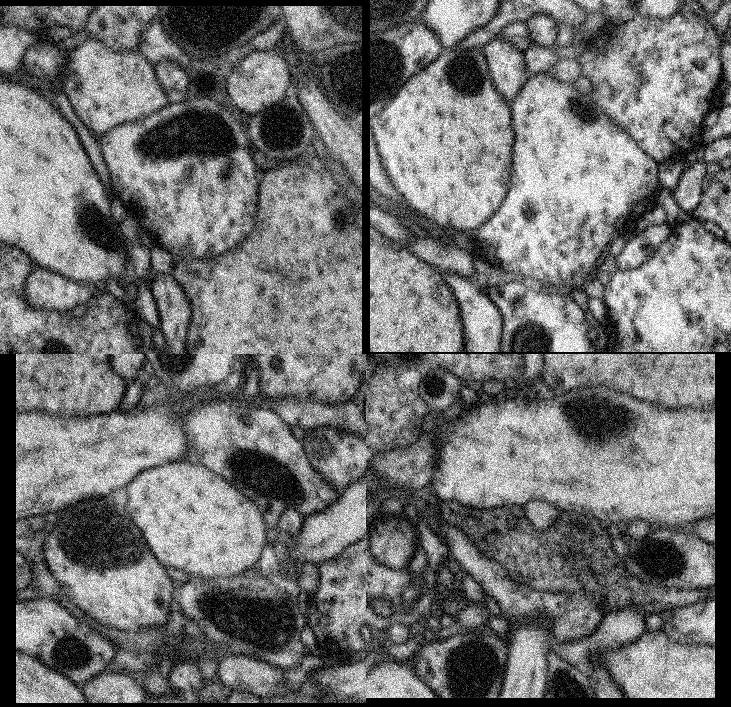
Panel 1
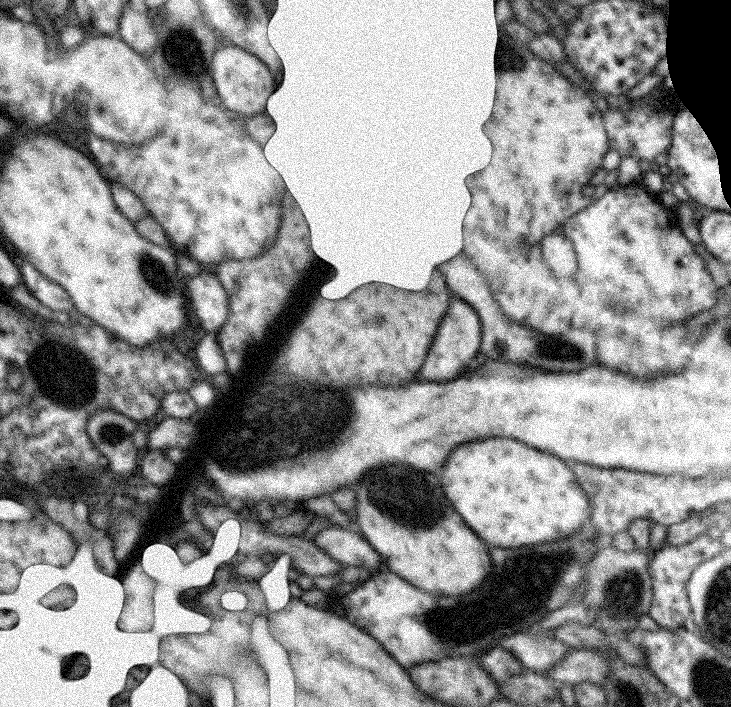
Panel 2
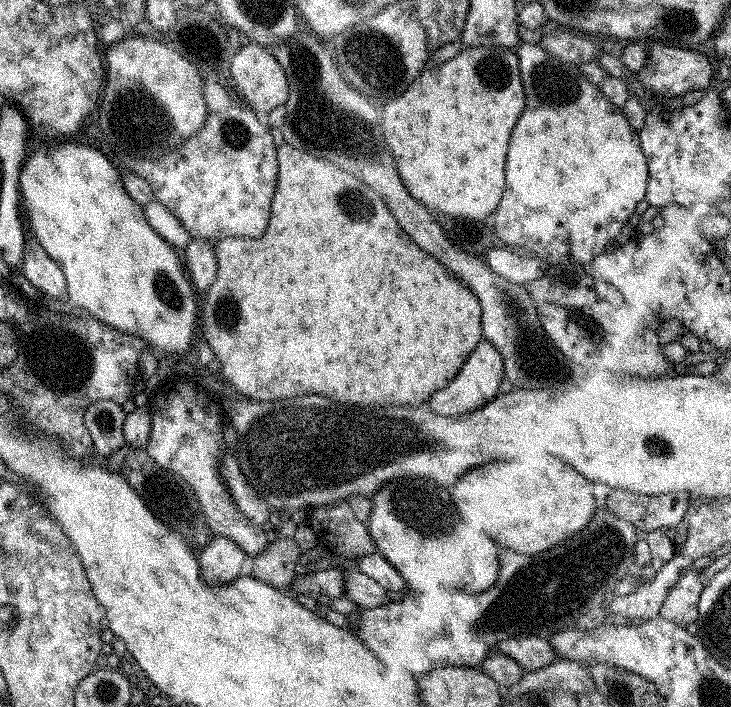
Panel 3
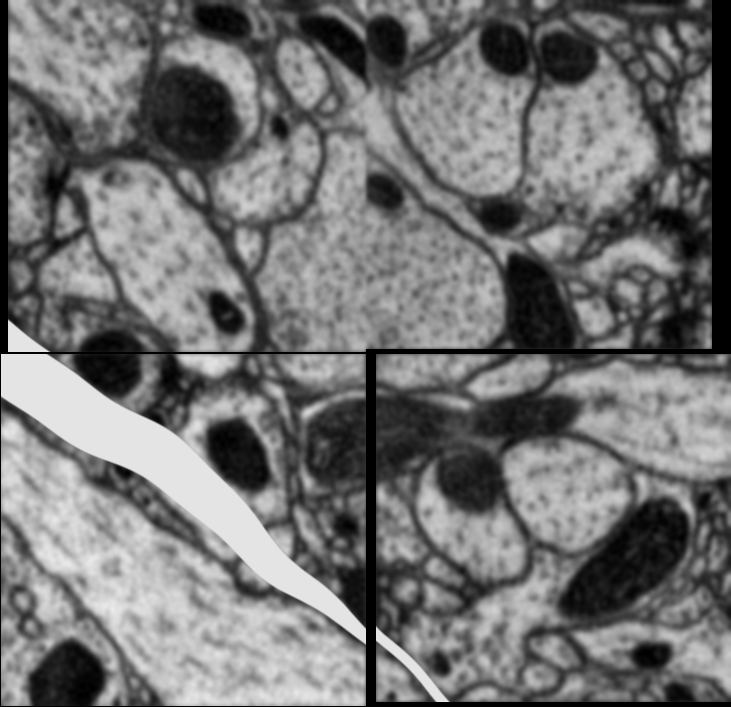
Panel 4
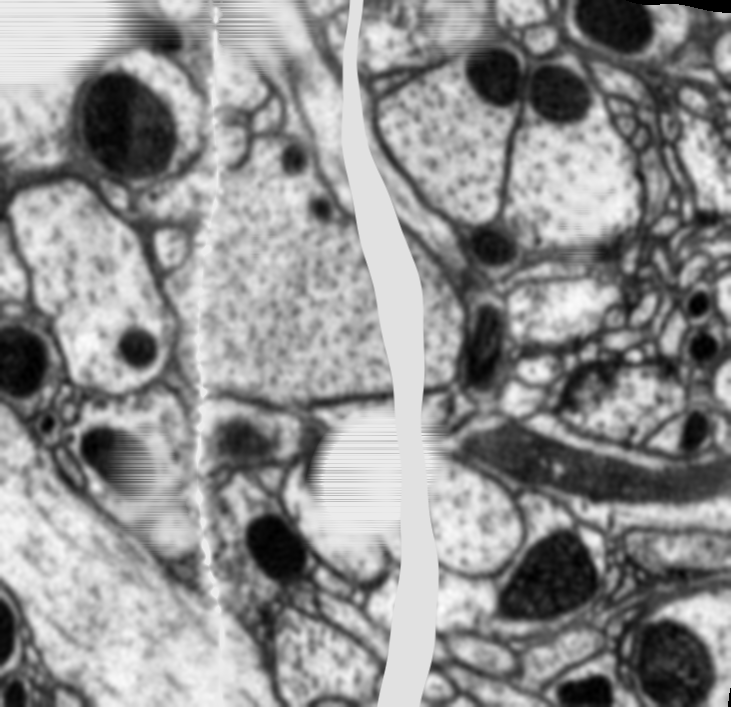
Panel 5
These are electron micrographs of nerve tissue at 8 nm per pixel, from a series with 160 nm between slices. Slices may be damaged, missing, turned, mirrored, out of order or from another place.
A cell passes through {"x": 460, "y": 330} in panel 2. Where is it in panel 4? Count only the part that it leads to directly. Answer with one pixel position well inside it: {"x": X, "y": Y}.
{"x": 530, "y": 371}

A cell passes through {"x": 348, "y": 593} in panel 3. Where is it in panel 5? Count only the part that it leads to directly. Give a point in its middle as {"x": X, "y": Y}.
{"x": 352, "y": 621}

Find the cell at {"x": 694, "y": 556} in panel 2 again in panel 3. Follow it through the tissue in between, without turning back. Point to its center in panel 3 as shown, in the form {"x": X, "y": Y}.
{"x": 682, "y": 606}

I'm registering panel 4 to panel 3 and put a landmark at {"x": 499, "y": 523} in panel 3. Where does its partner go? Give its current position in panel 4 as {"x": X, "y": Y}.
{"x": 545, "y": 526}

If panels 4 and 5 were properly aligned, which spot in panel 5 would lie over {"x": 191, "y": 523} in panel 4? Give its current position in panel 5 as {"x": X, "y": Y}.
{"x": 101, "y": 494}

